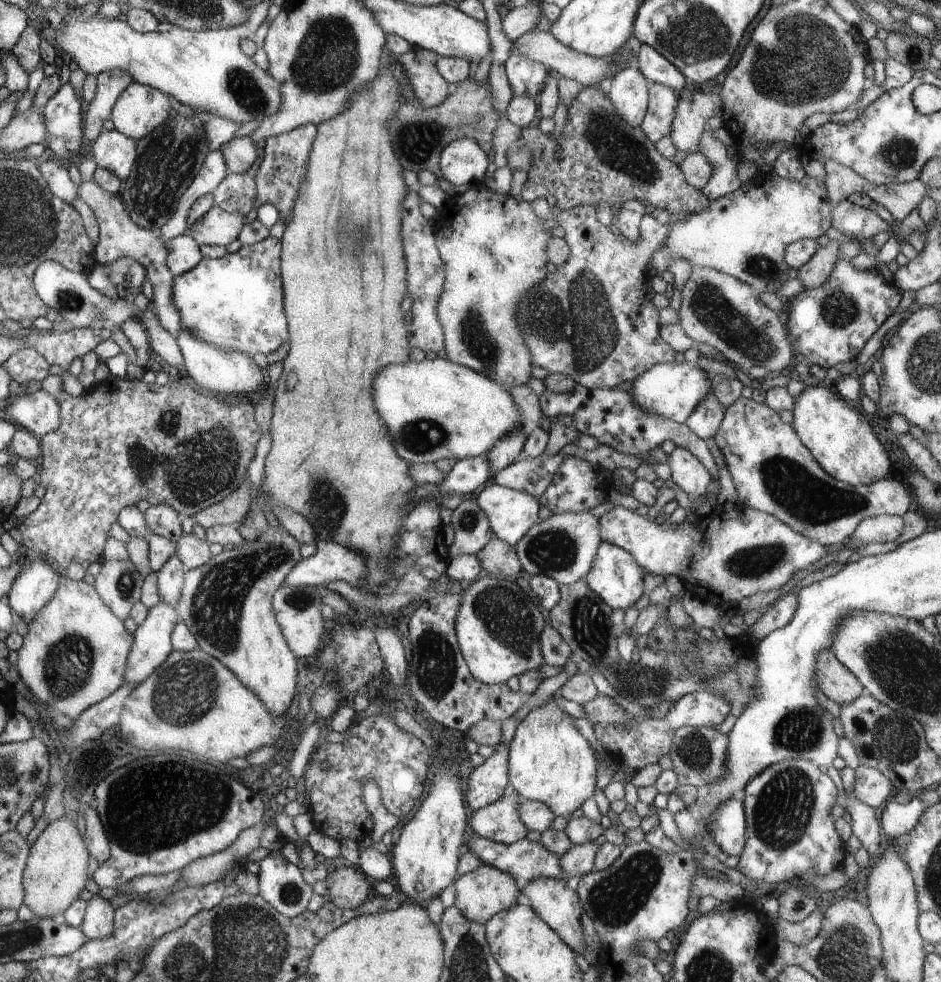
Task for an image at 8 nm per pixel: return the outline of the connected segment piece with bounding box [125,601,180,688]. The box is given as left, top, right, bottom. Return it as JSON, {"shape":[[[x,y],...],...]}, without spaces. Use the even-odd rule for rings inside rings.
{"shape":[[[158,601],[149,609],[143,625],[138,626],[133,635],[132,652],[129,654],[128,668],[125,672],[126,685],[134,688],[140,686],[170,656],[173,651],[171,634],[178,622],[180,620],[176,608],[168,603]]]}

